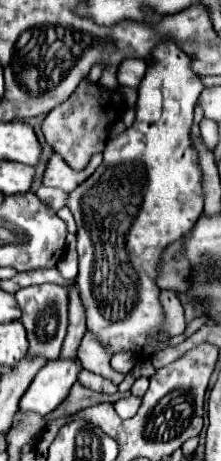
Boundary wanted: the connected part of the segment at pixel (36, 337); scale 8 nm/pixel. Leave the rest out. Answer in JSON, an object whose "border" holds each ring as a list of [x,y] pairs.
{"border":[[[30,285],[20,289],[16,295],[18,307],[22,311],[22,323],[28,333],[28,359],[44,357],[44,359],[58,359],[60,347],[68,327],[68,295],[66,289],[60,285]]]}

